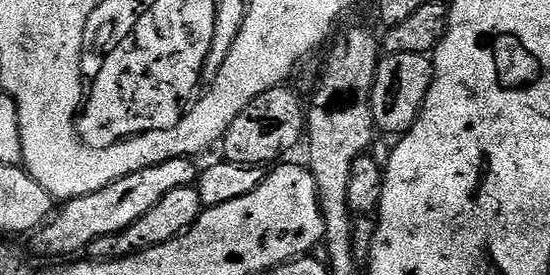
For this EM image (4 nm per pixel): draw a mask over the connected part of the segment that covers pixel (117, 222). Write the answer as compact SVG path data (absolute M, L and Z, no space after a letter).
M190 157L164 161L160 165L152 165L148 169L128 173L128 177L120 177L120 181L96 193L65 200L57 208L53 218L33 232L32 239L34 239L35 249L43 251L46 255L74 257L85 252L92 241L100 237L115 235L136 225L136 221L140 221L144 213L152 213L152 209L156 209L156 205L160 205L160 201L164 201L164 197L168 197L172 189L192 187L197 184L200 167L194 163L197 162Z

